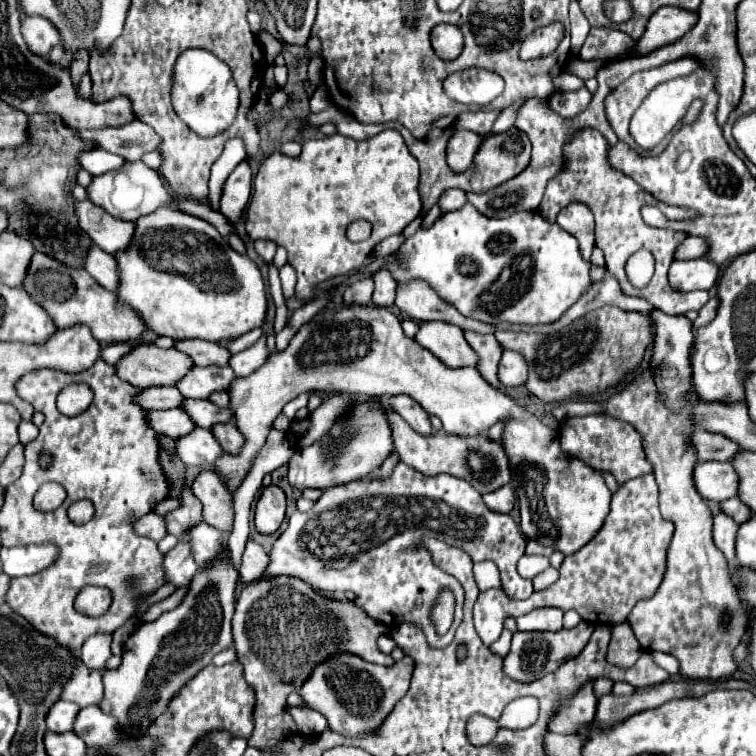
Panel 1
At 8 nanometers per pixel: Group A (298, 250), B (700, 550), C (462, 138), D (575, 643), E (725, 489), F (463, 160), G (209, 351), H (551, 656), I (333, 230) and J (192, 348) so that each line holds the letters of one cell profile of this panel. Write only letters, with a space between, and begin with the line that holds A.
A I
B
C F
D H
E
G J

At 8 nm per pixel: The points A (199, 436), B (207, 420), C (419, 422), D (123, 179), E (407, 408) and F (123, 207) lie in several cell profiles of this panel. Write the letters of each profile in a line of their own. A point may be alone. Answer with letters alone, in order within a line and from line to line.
A
B
C E
D F

